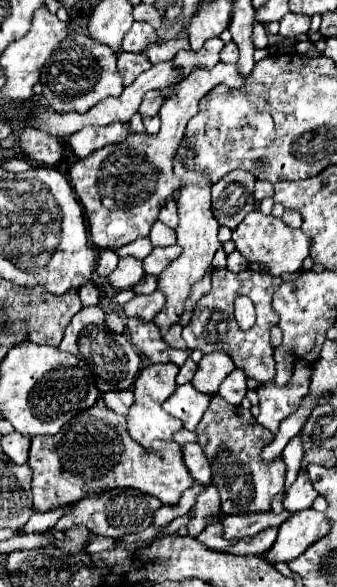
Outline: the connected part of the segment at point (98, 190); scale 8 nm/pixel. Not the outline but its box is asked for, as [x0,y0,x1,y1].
[71,63,247,251]

